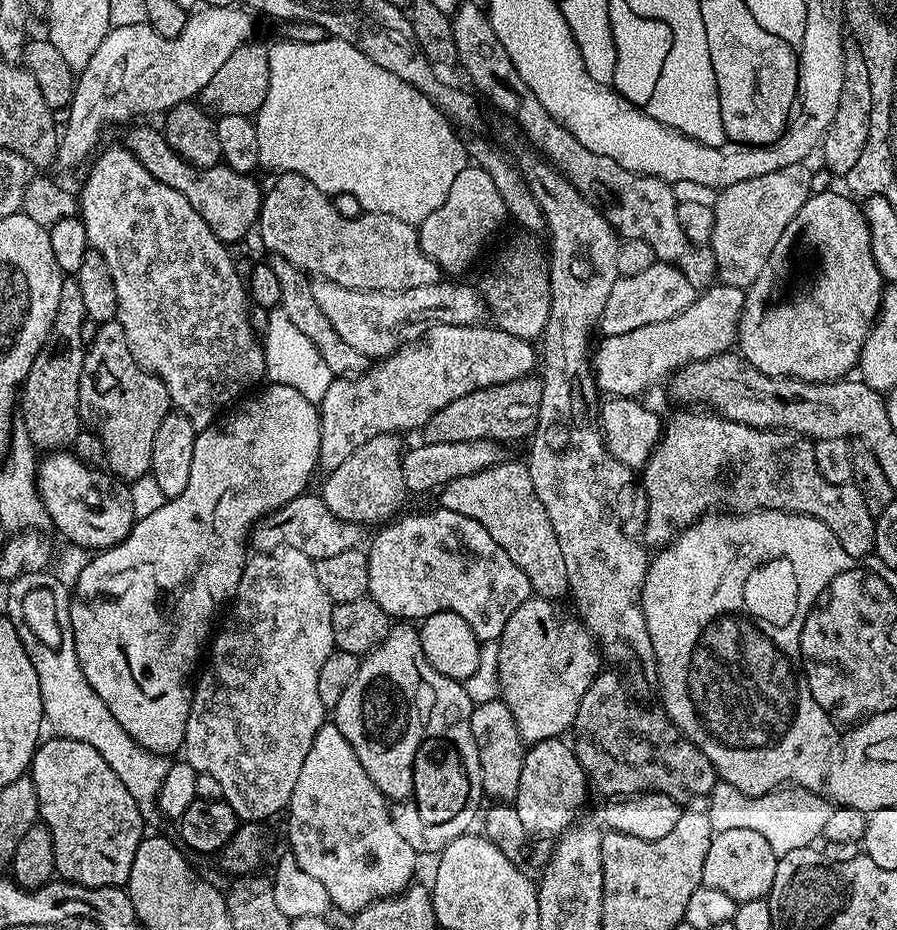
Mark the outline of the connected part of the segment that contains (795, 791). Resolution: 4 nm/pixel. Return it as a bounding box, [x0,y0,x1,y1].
[706,782,834,857]

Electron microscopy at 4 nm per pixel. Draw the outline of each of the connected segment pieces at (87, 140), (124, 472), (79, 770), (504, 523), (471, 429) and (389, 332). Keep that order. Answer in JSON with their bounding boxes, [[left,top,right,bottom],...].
[[56,5,253,168],[78,320,170,482],[30,735,146,888],[439,462,568,601],[422,374,542,442],[312,278,486,358]]

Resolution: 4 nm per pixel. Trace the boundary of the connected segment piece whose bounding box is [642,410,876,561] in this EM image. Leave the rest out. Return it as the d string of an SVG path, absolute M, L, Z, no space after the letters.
M711 410L676 411L680 412L674 413L669 420L667 417L656 449L642 467L642 487L648 499L648 517L642 533L645 545L663 546L672 543L681 530L689 528L709 510L728 509L736 514L767 510L797 512L800 516L818 518L818 522L826 525L830 534L842 542L842 550L846 550L853 561L873 555L876 547L876 517L866 506L866 498L862 498L855 484L826 482L826 478L818 474L813 441L808 437L774 428L751 428L718 416Z

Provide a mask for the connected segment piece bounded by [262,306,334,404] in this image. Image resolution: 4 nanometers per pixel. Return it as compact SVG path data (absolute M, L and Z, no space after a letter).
M283 308L271 309L267 316L264 336L262 332L265 377L273 384L293 387L308 401L318 404L332 384L332 371L306 334L286 318Z

